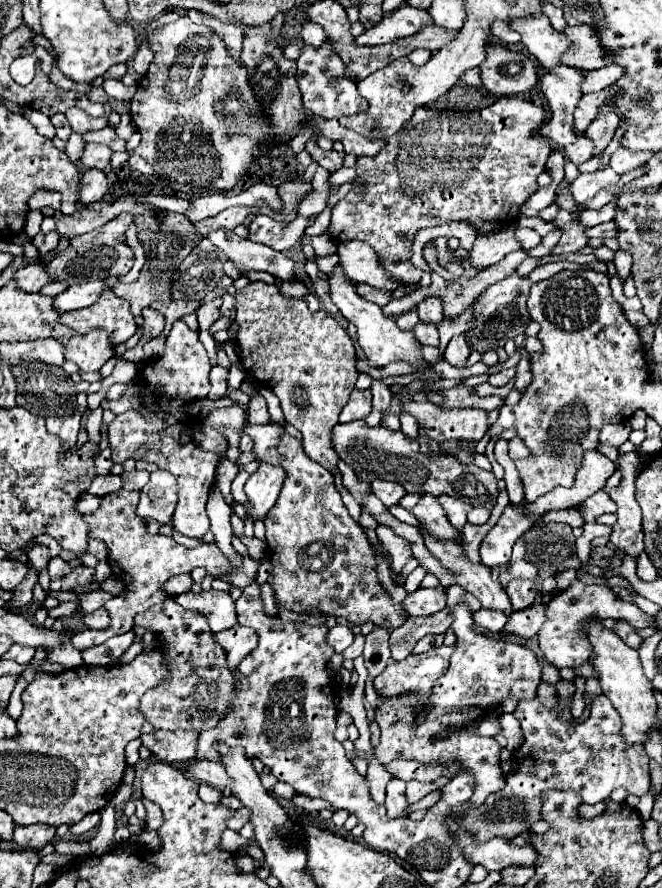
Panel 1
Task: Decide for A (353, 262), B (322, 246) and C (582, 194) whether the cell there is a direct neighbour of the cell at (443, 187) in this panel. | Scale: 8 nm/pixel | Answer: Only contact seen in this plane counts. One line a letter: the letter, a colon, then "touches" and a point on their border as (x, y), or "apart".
A: touches (377, 256)
B: touches (332, 237)
C: apart

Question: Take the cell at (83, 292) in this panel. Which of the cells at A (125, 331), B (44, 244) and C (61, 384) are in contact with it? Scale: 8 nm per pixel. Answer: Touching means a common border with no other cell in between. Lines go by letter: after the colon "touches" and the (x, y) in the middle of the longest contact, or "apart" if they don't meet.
A: touches (85, 306)
B: apart
C: apart

